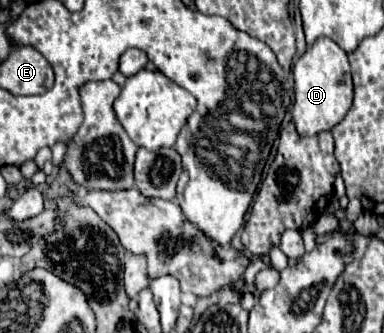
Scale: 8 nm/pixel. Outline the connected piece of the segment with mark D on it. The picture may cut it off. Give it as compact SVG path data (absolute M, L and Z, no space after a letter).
M319 38L311 50L307 50L295 62L295 104L293 104L293 124L301 136L313 136L323 130L337 126L351 108L353 102L353 82L349 74L347 54L329 38Z

